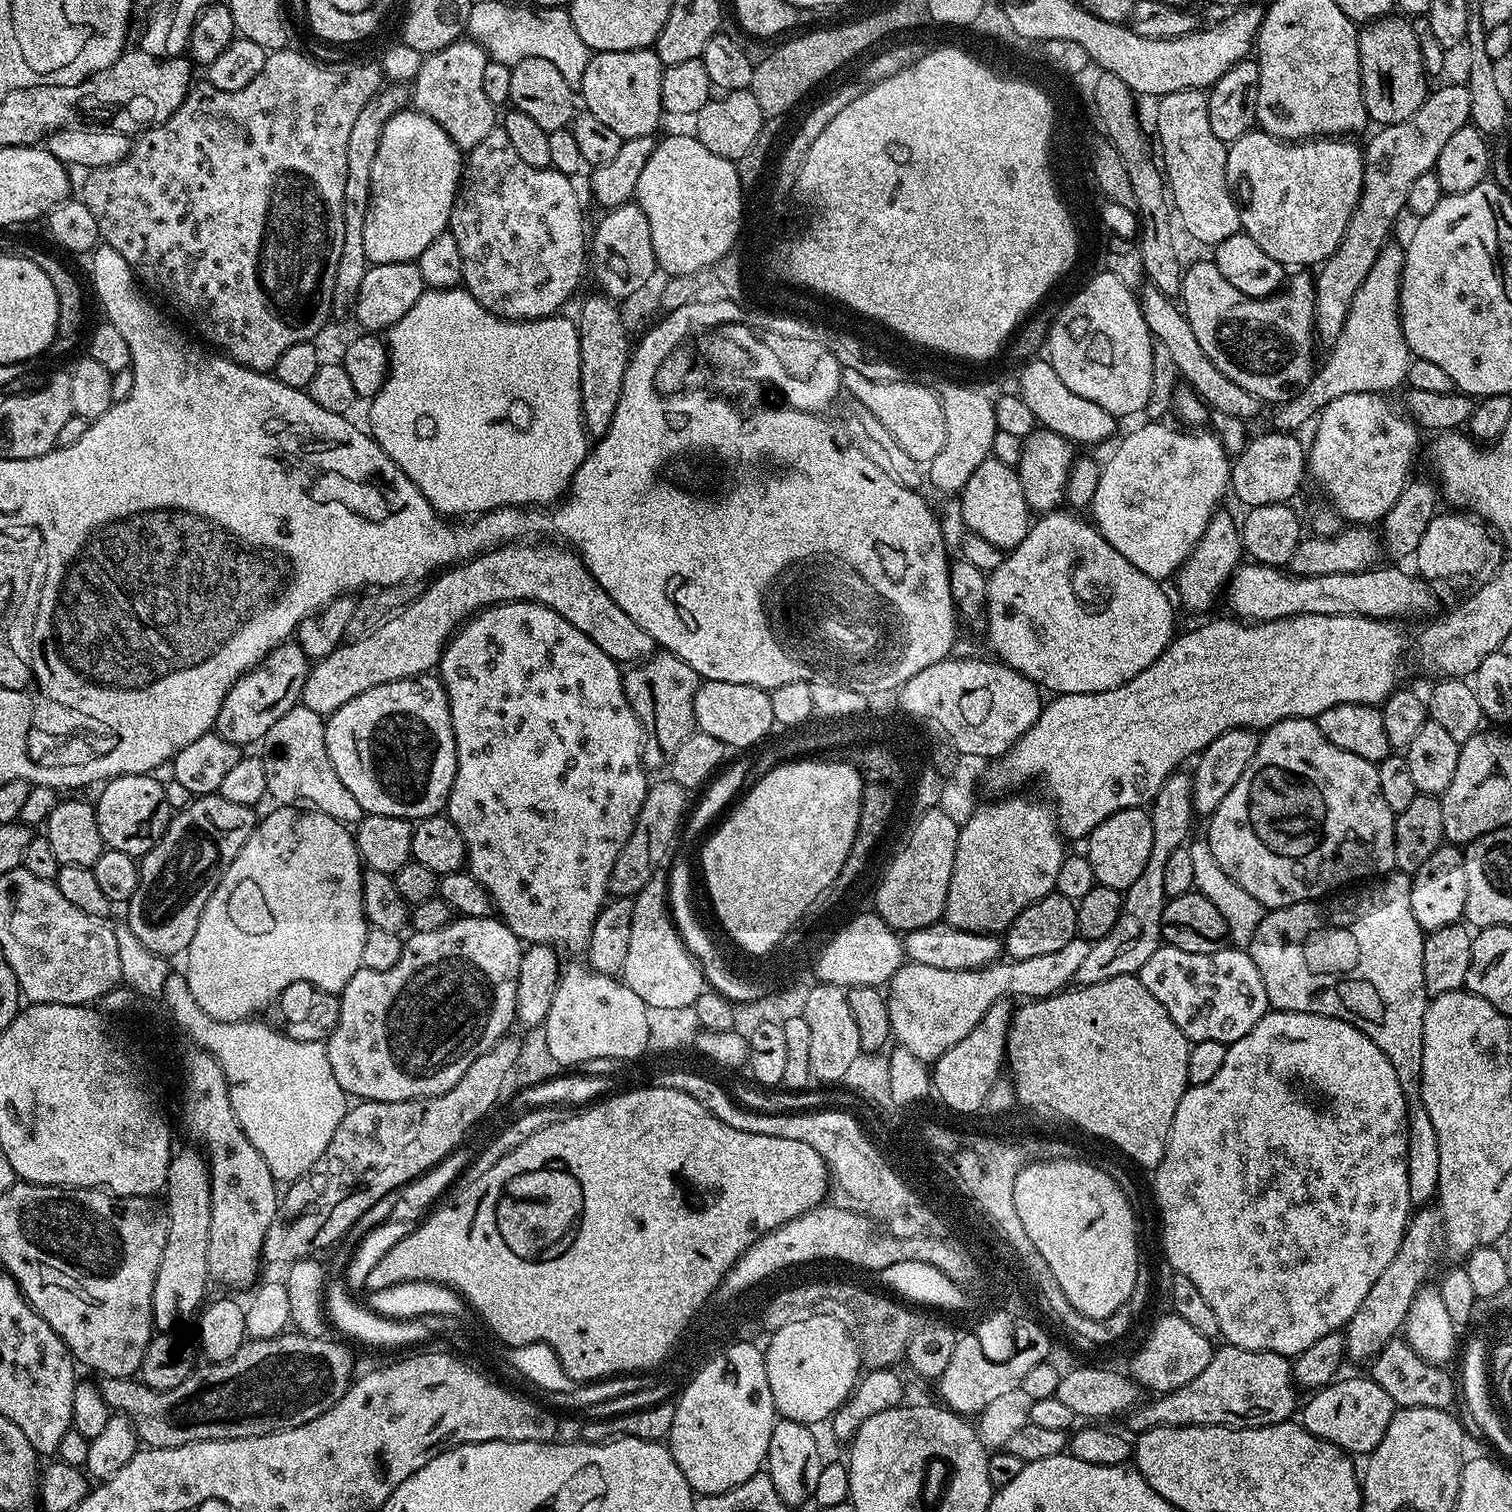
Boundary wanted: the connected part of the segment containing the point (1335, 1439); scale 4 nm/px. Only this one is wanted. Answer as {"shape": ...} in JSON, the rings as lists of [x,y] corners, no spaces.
{"shape":[[[1367,1375],[1344,1379],[1337,1379],[1309,1395],[1312,1397],[1309,1398],[1302,1417],[1304,1429],[1326,1442],[1337,1444],[1343,1452],[1371,1454],[1378,1442],[1382,1442],[1386,1426],[1390,1426],[1398,1405],[1390,1398],[1390,1394],[1386,1394],[1386,1390],[1382,1390],[1382,1386],[1378,1386]]]}

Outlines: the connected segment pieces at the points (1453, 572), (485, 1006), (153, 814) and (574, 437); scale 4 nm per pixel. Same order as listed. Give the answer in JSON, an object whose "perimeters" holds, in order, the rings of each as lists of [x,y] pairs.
{"perimeters":[[[[1462,512],[1449,513],[1437,513],[1423,532],[1414,553],[1417,573],[1432,582],[1468,576],[1492,576],[1503,564],[1503,543],[1479,519]]],[[[495,915],[482,918],[460,916],[449,920],[446,926],[442,926],[442,930],[430,930],[430,934],[412,932],[409,937],[404,940],[404,949],[398,962],[394,962],[390,970],[370,970],[362,966],[350,978],[350,982],[346,982],[344,991],[339,993],[338,1022],[326,1041],[326,1047],[330,1058],[330,1070],[334,1070],[334,1078],[338,1078],[338,1086],[342,1086],[342,1090],[349,1097],[378,1102],[402,1102],[422,1100],[426,1096],[441,1096],[446,1090],[450,1090],[450,1086],[458,1082],[458,1078],[462,1078],[462,1074],[466,1074],[466,1069],[470,1067],[470,1062],[474,1062],[474,1058],[489,1052],[494,1042],[509,1035],[511,1028],[508,1027],[513,1027],[516,1018],[518,966],[522,962],[524,948],[522,941],[514,934],[514,930],[506,927],[503,920]]],[[[152,774],[113,776],[101,787],[105,788],[101,790],[100,797],[94,800],[94,807],[98,818],[98,830],[108,848],[113,848],[133,858],[139,858],[148,853],[162,838],[162,834],[168,828],[168,821],[174,815],[174,809],[166,802],[164,784],[156,781],[156,778]]],[[[463,287],[438,288],[424,291],[418,302],[406,310],[404,317],[393,328],[387,329],[386,343],[388,376],[376,395],[371,397],[367,427],[378,446],[382,446],[384,453],[397,464],[402,474],[406,474],[406,478],[422,490],[437,513],[448,518],[460,518],[463,512],[483,514],[505,506],[552,506],[563,497],[578,466],[582,466],[590,451],[590,436],[584,429],[580,410],[579,330],[571,319],[568,321],[564,314],[557,314],[541,320],[501,320],[492,312],[487,312]]]]}

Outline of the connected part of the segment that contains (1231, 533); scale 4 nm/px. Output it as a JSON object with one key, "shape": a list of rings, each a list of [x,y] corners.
{"shape":[[[1225,510],[1217,511],[1216,515],[1212,517],[1212,520],[1206,526],[1206,534],[1202,534],[1202,538],[1194,546],[1194,550],[1186,558],[1186,562],[1184,563],[1184,565],[1181,566],[1180,569],[1176,571],[1176,575],[1174,577],[1174,583],[1176,583],[1176,596],[1177,596],[1177,597],[1175,596],[1175,599],[1178,601],[1178,604],[1179,604],[1178,599],[1180,599],[1181,606],[1184,608],[1189,608],[1189,610],[1192,612],[1204,612],[1207,610],[1208,607],[1211,606],[1212,603],[1215,602],[1216,599],[1219,598],[1219,596],[1221,599],[1222,593],[1225,591],[1225,589],[1227,589],[1232,579],[1232,575],[1236,573],[1237,568],[1239,568],[1242,563],[1242,545],[1240,542],[1240,524],[1238,523],[1237,517],[1235,520],[1235,518],[1232,517],[1230,513],[1224,512],[1224,511]]]}

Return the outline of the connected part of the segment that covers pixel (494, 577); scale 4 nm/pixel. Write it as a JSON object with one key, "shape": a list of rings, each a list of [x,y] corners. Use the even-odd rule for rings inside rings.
{"shape":[[[556,542],[505,544],[449,567],[436,578],[412,603],[389,616],[361,640],[345,642],[330,655],[315,661],[308,669],[304,688],[324,688],[324,684],[326,688],[350,688],[353,700],[366,690],[374,690],[374,686],[431,673],[439,665],[444,647],[465,621],[493,604],[509,604],[515,600],[529,600],[531,604],[552,608],[621,666],[643,662],[658,648],[656,640],[598,586],[580,557],[571,548]]]}

